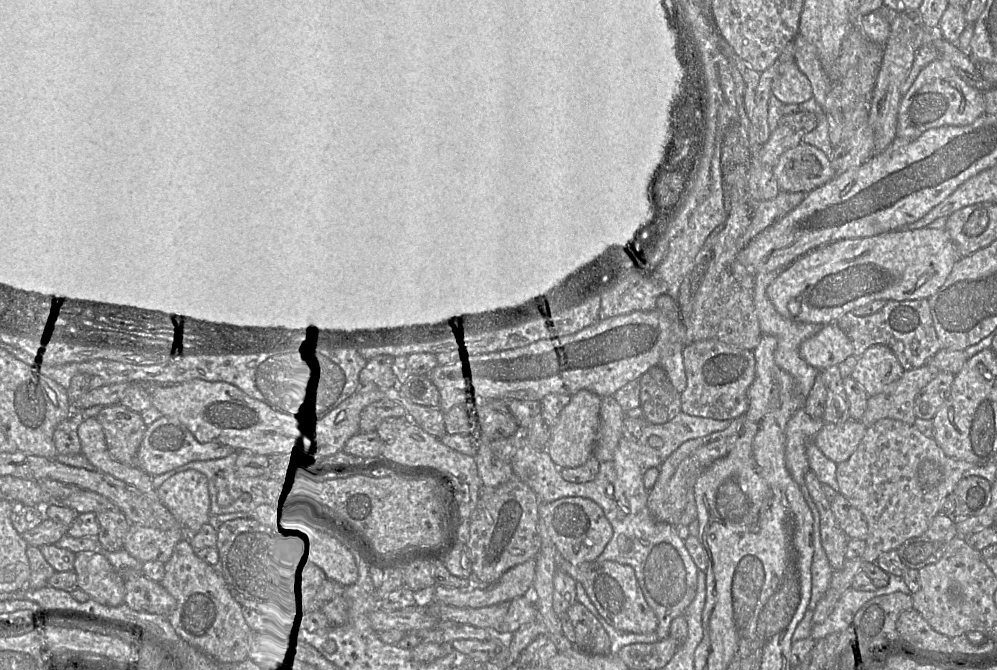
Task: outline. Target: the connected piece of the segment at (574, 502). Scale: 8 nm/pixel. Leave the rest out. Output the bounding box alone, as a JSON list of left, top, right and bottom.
[539,497,613,564]

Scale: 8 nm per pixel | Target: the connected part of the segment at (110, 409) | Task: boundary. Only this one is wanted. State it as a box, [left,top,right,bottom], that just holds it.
[95,404,146,466]

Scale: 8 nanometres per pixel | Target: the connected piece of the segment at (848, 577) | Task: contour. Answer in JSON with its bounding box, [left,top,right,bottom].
[811,418,978,628]

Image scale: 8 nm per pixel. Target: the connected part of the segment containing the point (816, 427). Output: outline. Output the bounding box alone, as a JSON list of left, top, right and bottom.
[785,407,824,487]

